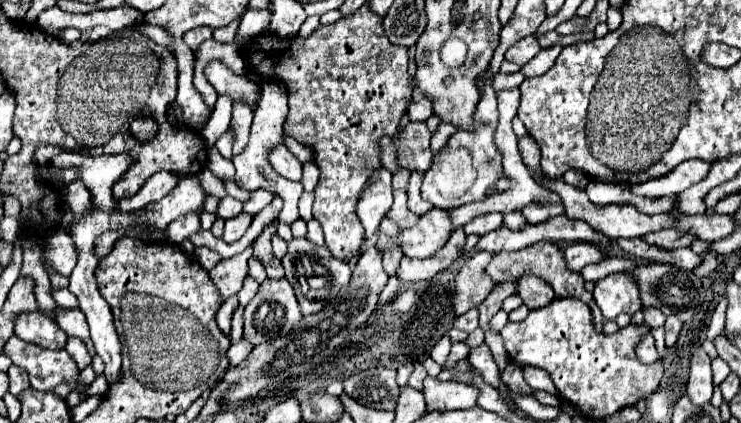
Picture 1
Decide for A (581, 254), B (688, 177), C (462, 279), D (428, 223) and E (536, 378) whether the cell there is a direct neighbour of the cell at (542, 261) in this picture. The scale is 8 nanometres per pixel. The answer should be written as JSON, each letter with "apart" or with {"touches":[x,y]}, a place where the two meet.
{"A":{"touches":[567,266]},"B":"apart","C":{"touches":[488,273]},"D":"apart","E":"apart"}

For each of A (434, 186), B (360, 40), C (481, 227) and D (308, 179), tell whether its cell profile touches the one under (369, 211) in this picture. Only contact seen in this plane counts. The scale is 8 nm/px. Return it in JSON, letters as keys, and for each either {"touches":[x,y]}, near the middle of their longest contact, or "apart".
{"A":"apart","B":{"touches":[359,200]},"C":"apart","D":"apart"}

